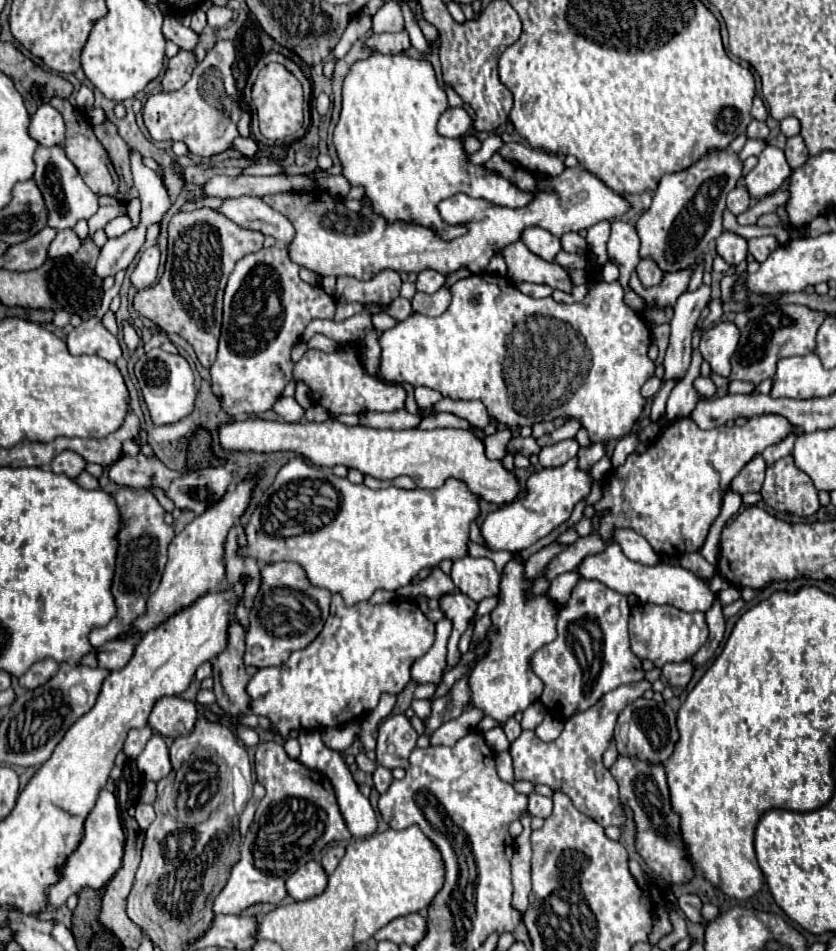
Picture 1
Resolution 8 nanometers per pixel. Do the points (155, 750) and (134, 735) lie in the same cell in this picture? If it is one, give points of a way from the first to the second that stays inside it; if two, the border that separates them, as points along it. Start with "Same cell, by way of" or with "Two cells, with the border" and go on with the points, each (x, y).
Two cells, with the border (136, 761), (136, 759), (139, 757), (139, 754), (141, 754), (143, 748), (145, 748), (147, 742), (151, 739), (151, 736), (153, 736), (155, 732)

